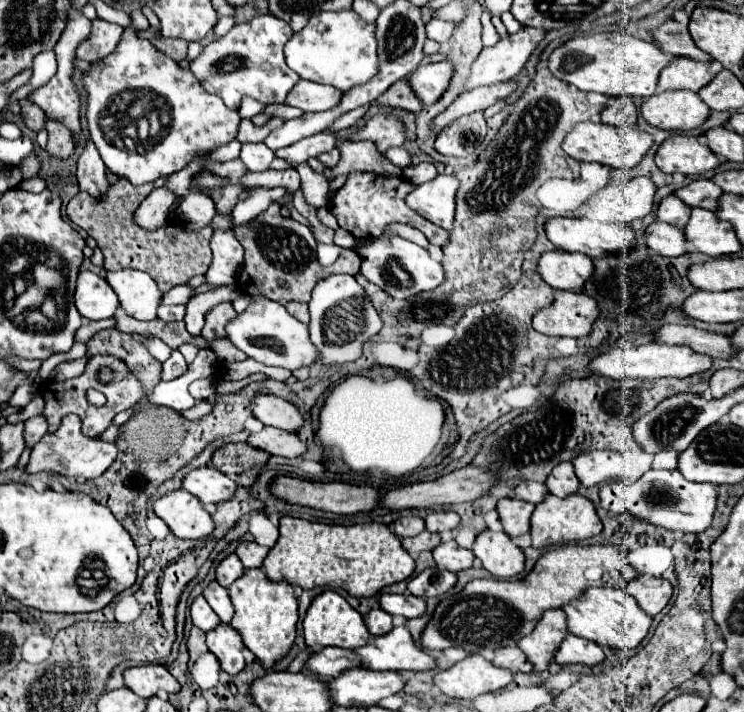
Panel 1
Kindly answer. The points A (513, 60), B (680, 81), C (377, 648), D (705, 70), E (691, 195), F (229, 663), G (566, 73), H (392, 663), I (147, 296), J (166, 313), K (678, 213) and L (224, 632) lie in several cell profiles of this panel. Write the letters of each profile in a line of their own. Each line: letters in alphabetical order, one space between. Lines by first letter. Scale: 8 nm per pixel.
A
B D
C H
E
F L
G
I
J
K

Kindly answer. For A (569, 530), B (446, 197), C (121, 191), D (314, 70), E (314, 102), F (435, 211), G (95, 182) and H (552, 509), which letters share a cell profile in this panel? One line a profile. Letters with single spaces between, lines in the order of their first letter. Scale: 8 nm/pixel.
A H
B F
C
D
E
G

